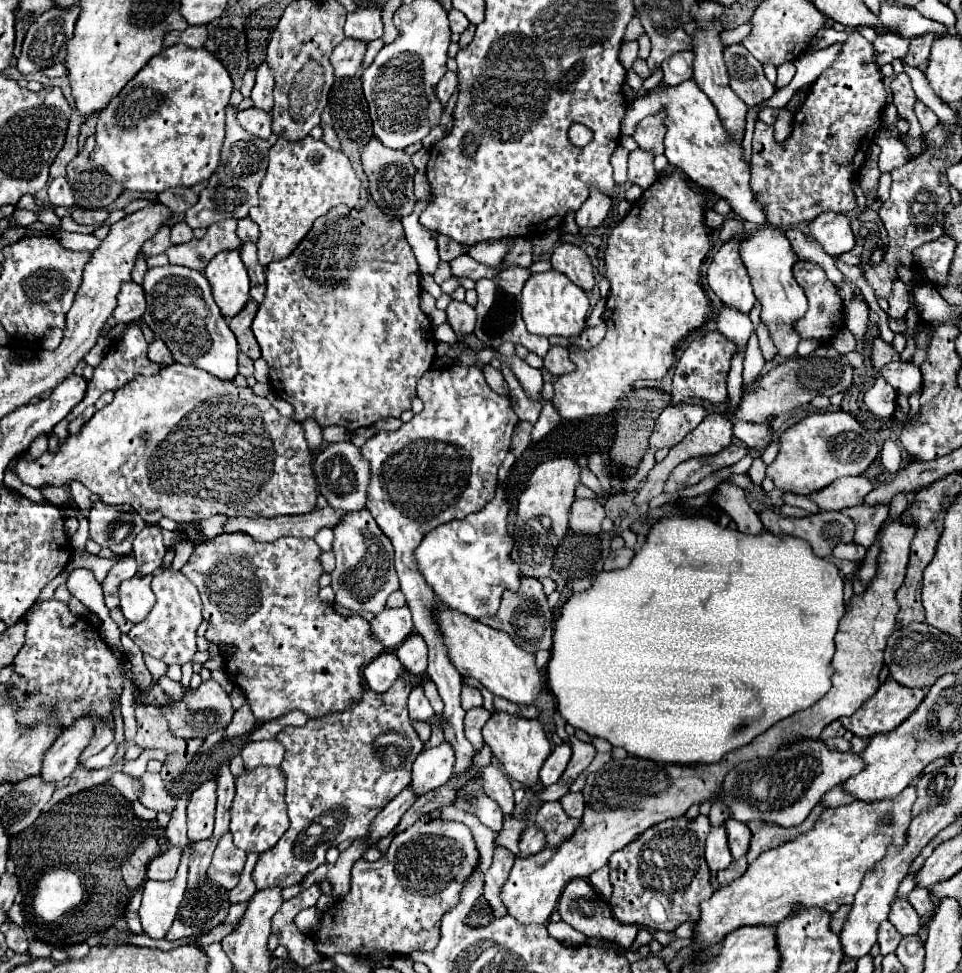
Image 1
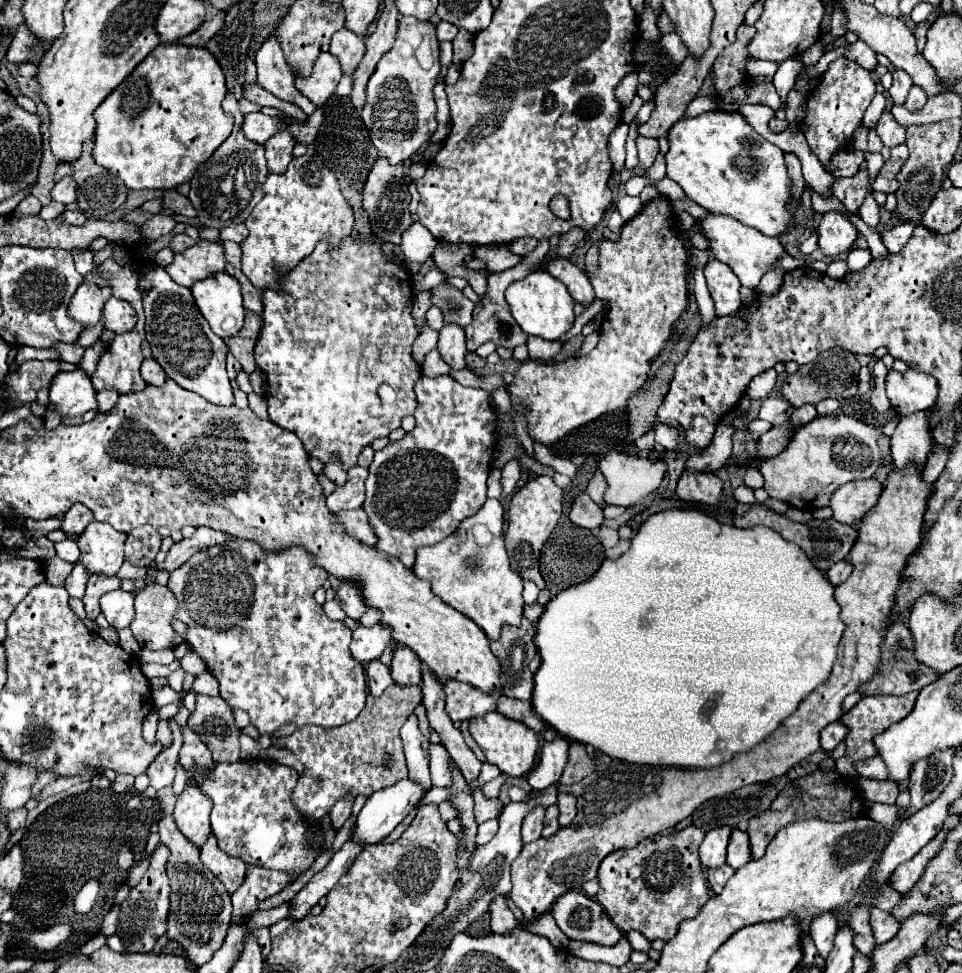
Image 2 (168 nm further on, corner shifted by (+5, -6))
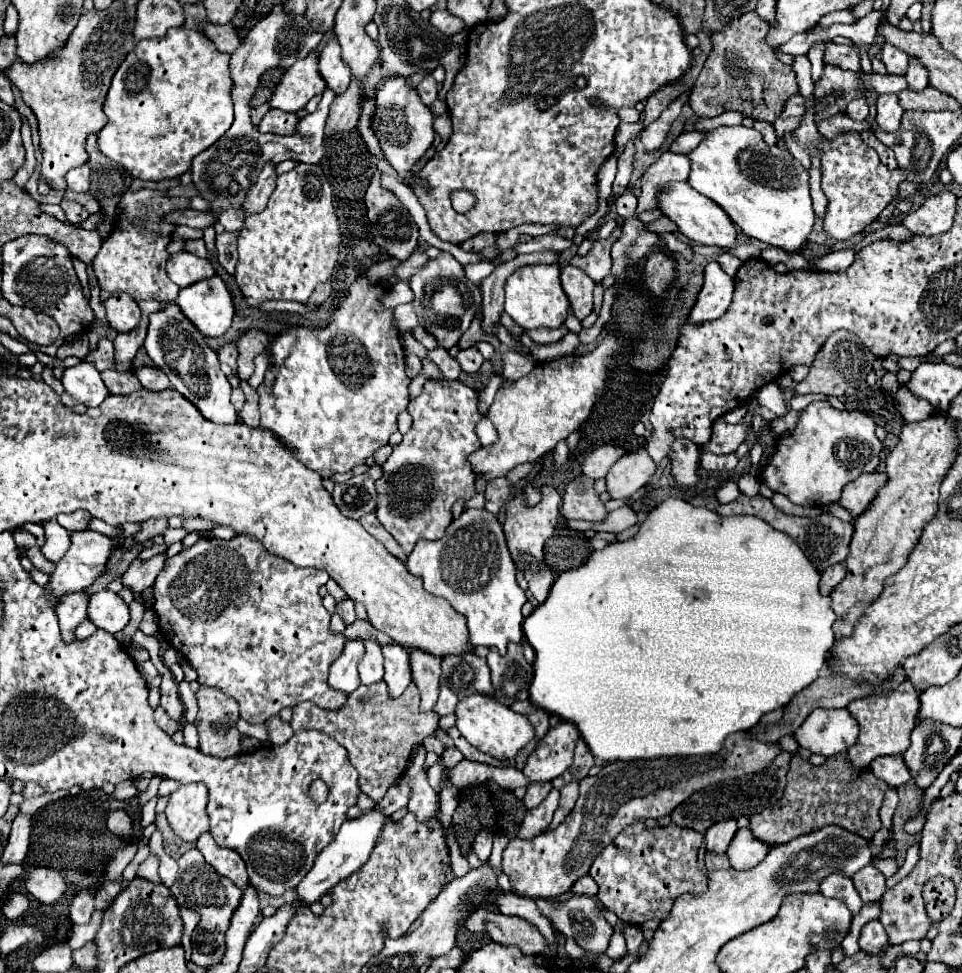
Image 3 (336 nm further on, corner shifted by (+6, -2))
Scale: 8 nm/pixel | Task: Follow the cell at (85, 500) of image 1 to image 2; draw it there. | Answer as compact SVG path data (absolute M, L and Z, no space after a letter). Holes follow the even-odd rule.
M76 503L62 519L62 525L68 533L82 533L86 529L86 525L92 521L92 513L88 513L88 509L82 503Z

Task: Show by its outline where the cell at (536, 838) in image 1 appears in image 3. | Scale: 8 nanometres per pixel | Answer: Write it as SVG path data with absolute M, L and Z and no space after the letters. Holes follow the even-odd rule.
M531 783L529 789L527 789L527 795L523 797L523 805L525 805L527 809L537 807L537 803L541 803L541 801L549 795L551 789L553 789L551 783L537 783L537 785Z

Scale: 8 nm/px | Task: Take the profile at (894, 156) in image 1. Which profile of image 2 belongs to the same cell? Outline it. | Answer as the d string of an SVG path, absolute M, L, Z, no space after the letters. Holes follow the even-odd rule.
M884 111L884 113L882 113L876 131L878 131L878 137L882 139L882 143L884 143L888 149L892 149L892 147L904 143L904 139L906 139L906 127L902 127L902 125L894 119L894 115L892 115L890 111Z

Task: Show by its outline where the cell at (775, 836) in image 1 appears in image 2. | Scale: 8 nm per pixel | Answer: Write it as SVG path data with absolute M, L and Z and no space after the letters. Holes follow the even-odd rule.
M816 769L814 773L794 779L788 789L780 791L780 795L774 799L768 811L750 819L748 835L750 835L750 845L752 845L752 859L760 859L766 853L768 843L786 823L792 823L796 819L812 819L812 817L826 819L826 821L846 821L846 819L866 817L866 811L868 811L866 799L860 793L860 787L854 779L840 775L836 769L832 771Z

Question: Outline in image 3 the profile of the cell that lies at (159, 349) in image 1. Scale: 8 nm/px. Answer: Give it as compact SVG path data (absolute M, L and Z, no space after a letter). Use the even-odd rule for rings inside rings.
M143 365L143 367L135 369L135 375L137 375L137 379L141 381L141 385L145 389L163 391L163 389L169 387L169 379L167 379L167 375L159 367L147 367L147 365Z

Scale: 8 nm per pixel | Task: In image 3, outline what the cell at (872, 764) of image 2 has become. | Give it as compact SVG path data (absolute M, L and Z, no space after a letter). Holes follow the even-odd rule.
M895 755L895 757L879 757L871 763L871 771L883 779L885 783L893 785L893 787L899 787L903 783L907 783L911 779L909 775L909 769L903 761L901 755Z

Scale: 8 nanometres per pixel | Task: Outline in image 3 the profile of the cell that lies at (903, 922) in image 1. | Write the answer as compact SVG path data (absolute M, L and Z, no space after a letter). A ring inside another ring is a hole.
M873 919L873 921L865 923L865 927L861 929L861 937L859 937L859 947L863 951L877 953L887 943L889 943L889 937L887 937L887 931L885 931L885 927L879 919Z

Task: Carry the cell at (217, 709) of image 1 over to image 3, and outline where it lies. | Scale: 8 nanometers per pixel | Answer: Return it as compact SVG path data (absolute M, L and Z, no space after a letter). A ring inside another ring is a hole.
M201 687L197 693L197 705L199 713L195 719L197 731L199 731L199 751L213 757L233 757L241 753L241 737L237 731L237 719L239 719L239 705L235 699L219 691L217 687Z

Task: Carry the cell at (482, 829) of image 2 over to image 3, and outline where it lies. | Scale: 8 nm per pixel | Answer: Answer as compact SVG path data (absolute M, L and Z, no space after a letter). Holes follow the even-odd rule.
M479 831L479 835L475 837L475 843L473 843L473 851L477 853L477 857L481 861L485 861L491 855L491 845L493 845L493 835L485 833L485 831Z

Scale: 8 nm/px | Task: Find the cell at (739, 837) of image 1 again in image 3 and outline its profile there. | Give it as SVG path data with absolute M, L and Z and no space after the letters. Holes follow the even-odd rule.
M739 829L727 849L727 855L733 869L749 869L761 863L767 851L769 845L763 845L759 839L755 839L755 835L751 835L749 829Z

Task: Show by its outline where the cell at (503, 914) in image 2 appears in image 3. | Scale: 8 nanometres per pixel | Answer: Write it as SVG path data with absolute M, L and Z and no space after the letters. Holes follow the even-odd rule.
M491 913L485 931L493 941L501 945L515 945L529 955L539 955L545 949L545 939L537 927L515 915Z

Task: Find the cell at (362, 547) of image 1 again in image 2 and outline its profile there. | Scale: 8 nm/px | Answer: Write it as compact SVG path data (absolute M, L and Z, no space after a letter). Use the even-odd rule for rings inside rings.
M342 583L338 593L336 593L336 599L340 601L342 609L346 611L348 617L352 617L354 621L358 621L362 617L362 613L366 611L364 607L364 601L360 599L358 595L360 591L356 591L356 587L352 587L352 583Z

